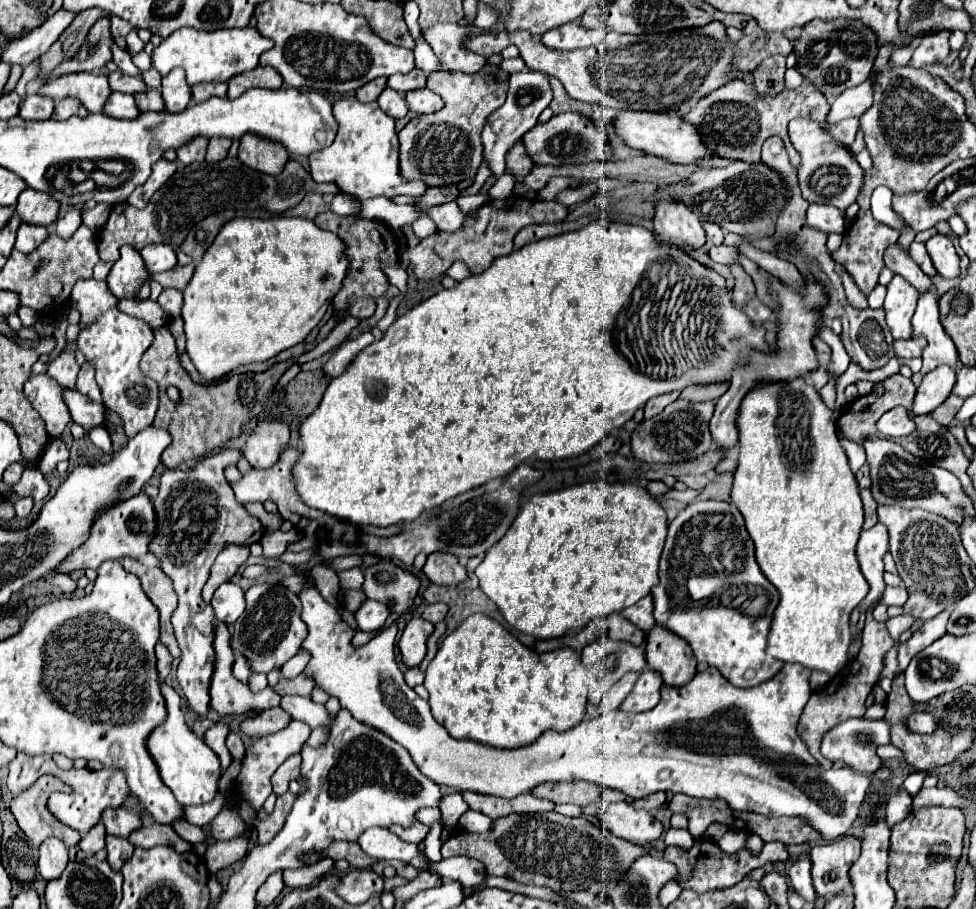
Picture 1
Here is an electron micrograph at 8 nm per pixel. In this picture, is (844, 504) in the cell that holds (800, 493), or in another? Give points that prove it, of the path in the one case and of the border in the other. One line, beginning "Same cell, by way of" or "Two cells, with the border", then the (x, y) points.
Same cell, by way of (818, 495)

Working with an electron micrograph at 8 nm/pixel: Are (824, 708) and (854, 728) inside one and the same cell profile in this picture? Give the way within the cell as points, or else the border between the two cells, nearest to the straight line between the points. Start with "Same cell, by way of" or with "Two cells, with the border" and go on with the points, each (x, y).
Two cells, with the border (833, 762), (821, 755), (820, 744), (822, 734), (849, 719), (864, 718)

